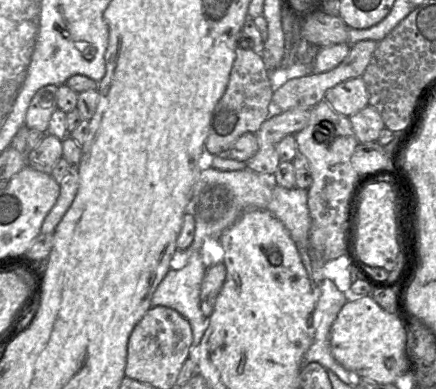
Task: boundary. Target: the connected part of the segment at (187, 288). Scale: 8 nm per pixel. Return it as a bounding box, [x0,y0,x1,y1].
[151,216,224,347]

